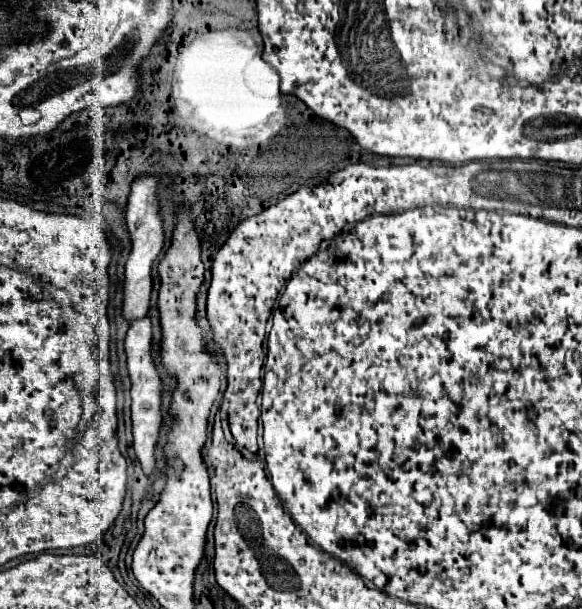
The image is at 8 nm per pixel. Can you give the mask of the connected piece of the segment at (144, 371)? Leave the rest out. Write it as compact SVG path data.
M150 314L136 318L130 322L130 330L126 336L126 356L128 356L128 372L132 380L132 432L134 432L134 450L142 464L142 470L148 478L152 478L156 470L156 444L162 428L162 378L152 360L152 320Z

